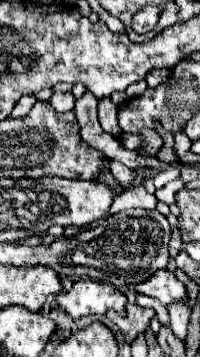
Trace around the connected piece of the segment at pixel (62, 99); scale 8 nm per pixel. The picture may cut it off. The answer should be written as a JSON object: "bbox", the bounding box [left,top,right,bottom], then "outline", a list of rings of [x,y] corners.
{"bbox":[49,92,75,112],"outline":[[[55,92],[53,98],[49,100],[51,106],[59,112],[65,112],[65,110],[73,110],[73,104],[75,104],[75,98],[73,94],[63,94],[63,92]]]}

